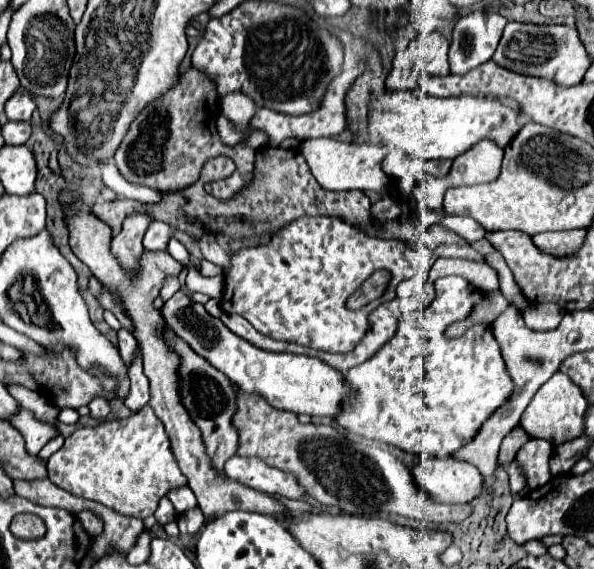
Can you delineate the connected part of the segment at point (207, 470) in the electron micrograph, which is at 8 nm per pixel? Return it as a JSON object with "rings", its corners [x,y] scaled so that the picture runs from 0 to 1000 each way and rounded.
{"rings":[[[104,334],[101,337],[101,359],[111,362],[111,401],[114,401],[114,415],[118,415],[118,436],[128,446],[131,457],[138,457],[152,478],[172,496],[178,499],[182,510],[189,510],[189,517],[195,517],[205,531],[209,552],[215,559],[222,559],[226,569],[226,591],[236,605],[239,615],[239,633],[242,633],[242,657],[253,668],[253,714],[259,717],[263,731],[276,742],[279,749],[279,763],[286,770],[290,780],[290,794],[296,801],[296,812],[306,826],[306,833],[316,840],[316,854],[323,858],[323,865],[333,875],[333,889],[340,893],[343,907],[364,914],[380,900],[391,896],[414,896],[414,900],[434,900],[434,903],[451,903],[461,910],[478,914],[485,907],[485,896],[475,882],[461,879],[458,872],[444,868],[444,865],[431,865],[384,837],[374,837],[360,826],[357,808],[347,798],[347,784],[337,763],[337,752],[327,745],[327,738],[320,735],[316,721],[306,710],[306,696],[303,696],[303,626],[283,608],[283,601],[276,594],[266,591],[269,576],[279,576],[279,566],[273,559],[273,548],[263,545],[256,534],[259,527],[269,520],[269,506],[276,503],[276,492],[283,485],[300,485],[306,478],[306,464],[300,464],[283,443],[239,443],[236,450],[236,467],[229,478],[215,478],[209,475],[199,457],[192,453],[192,446],[185,443],[185,425],[189,425],[189,404],[185,397],[162,383],[152,369],[131,373],[121,369],[118,362],[125,362],[135,351],[135,341],[125,334]]]}

